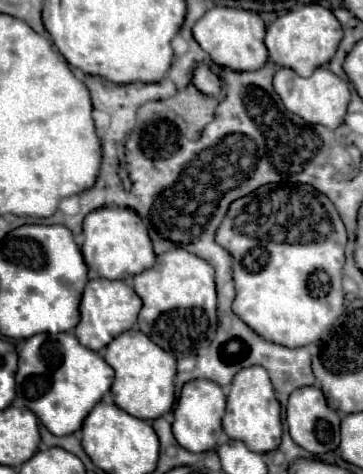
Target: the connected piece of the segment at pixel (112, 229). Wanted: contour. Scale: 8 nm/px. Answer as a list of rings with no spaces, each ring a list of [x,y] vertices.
[[[99,208],[85,216],[83,220],[85,242],[81,246],[85,264],[91,270],[97,270],[99,276],[109,280],[123,280],[135,276],[143,270],[149,270],[155,264],[155,252],[151,238],[139,214],[131,208]]]

